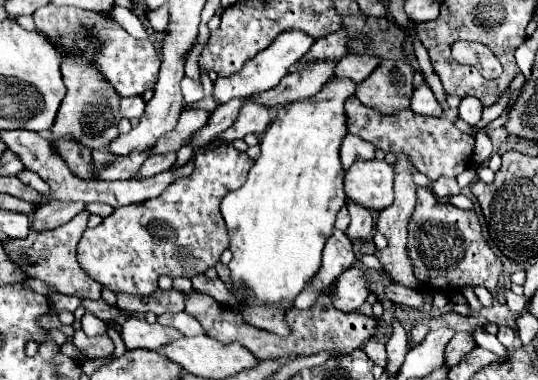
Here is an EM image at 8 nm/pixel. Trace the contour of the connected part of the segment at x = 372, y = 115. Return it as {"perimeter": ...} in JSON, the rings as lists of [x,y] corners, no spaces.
{"perimeter":[[[350,97],[346,101],[346,115],[348,115],[348,129],[352,135],[370,141],[384,153],[410,157],[414,161],[414,167],[420,173],[424,173],[430,181],[436,181],[442,175],[458,177],[470,165],[474,137],[458,131],[454,123],[448,121],[446,117],[424,117],[412,113],[410,109],[400,111],[396,115],[382,115],[376,109],[364,107],[358,101],[358,97]]]}

